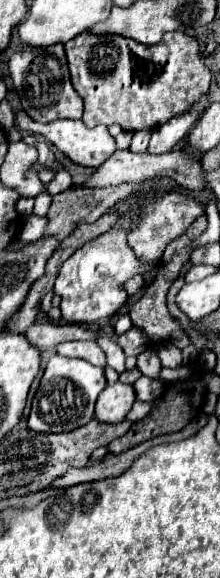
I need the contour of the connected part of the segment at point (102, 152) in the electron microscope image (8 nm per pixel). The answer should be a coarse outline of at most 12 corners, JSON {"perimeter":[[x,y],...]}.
{"perimeter":[[28,114],[16,124],[44,136],[74,164],[100,168],[116,142],[106,126],[82,120],[38,124]]}

